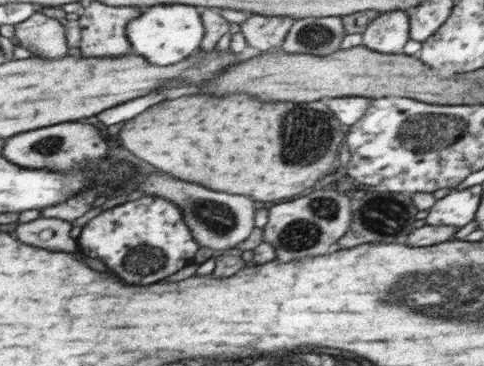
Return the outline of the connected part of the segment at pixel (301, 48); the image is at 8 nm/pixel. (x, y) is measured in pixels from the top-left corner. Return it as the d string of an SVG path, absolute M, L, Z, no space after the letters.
M339 16L297 19L282 43L283 50L289 54L325 56L339 50L345 36Z

